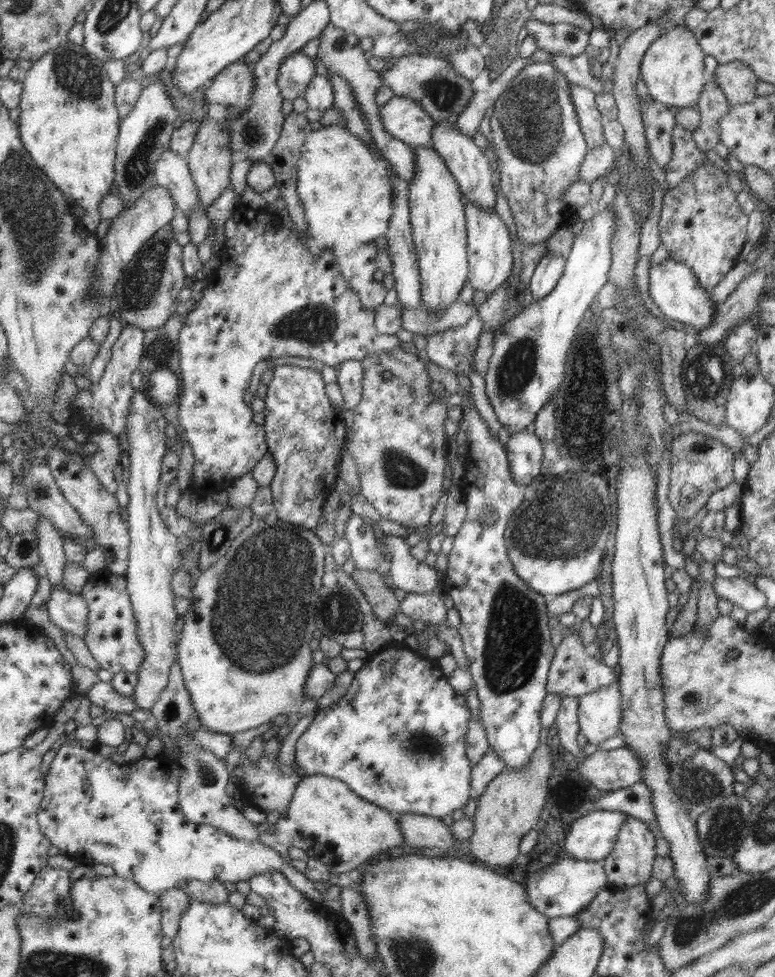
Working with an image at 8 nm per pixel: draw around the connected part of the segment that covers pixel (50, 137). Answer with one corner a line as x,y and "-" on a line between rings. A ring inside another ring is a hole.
71,42
34,60
20,81
24,89
17,122
20,140
36,166
66,194
71,203
86,208
86,214
80,218
80,223
84,224
91,235
95,235
101,220
98,204
103,196
112,192
115,177
115,152
121,122
115,105
116,84
110,82
108,73
104,70
104,61
92,56
83,45

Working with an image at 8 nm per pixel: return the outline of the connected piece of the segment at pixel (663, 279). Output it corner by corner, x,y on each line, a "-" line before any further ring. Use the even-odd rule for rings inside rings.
668,259
652,265
649,268
649,288
654,304
671,322
678,326
690,325
696,331
712,326
718,303
712,300
710,291
699,285
696,275
685,264

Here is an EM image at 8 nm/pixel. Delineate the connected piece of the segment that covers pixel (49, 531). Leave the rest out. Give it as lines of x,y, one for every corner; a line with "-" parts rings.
40,513
40,518
37,520
37,525
35,526
35,536
37,537
38,563
41,566
41,570
45,574
48,574
48,579
52,586
61,586
66,562
61,534

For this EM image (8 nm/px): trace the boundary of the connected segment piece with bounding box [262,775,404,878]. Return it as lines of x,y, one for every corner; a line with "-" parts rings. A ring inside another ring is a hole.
305,775
304,780
298,782
292,802
290,802
286,814
282,814
276,822
273,833
274,840
262,840
262,844
264,842
266,847
270,846
270,848
278,850
282,856
290,848
302,849
308,857
326,864
334,878
342,872
350,872
358,866
361,867
360,865
364,865
364,862
371,862
375,856
404,843
397,814
367,802
359,795
352,793
352,790
344,782
324,775

